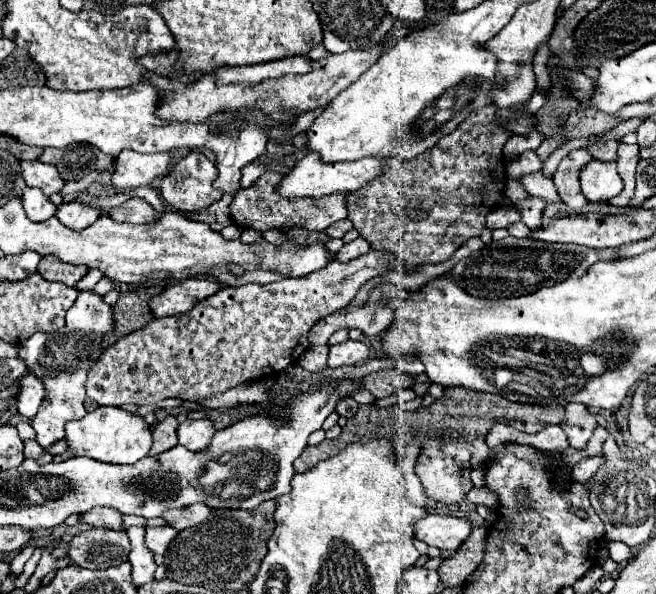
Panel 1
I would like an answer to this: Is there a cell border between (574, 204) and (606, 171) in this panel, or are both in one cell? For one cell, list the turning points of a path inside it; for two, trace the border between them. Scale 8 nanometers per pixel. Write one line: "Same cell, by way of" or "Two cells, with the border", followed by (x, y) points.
Two cells, with the border (588, 201), (587, 198), (583, 196), (583, 191), (580, 187), (579, 172), (581, 171), (581, 168), (585, 167), (586, 163), (592, 162), (594, 159)

